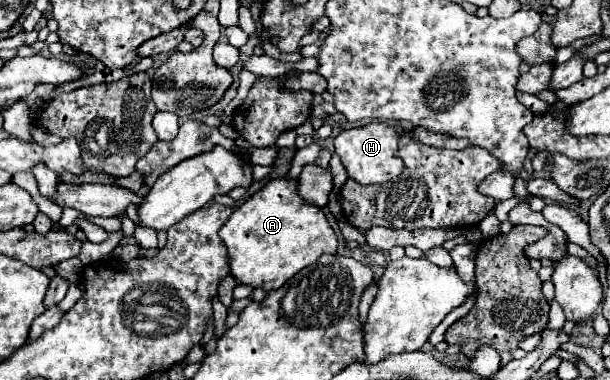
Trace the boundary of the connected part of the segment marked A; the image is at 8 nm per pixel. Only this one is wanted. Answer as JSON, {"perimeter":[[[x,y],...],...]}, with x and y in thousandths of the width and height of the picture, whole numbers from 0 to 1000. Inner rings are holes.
{"perimeter":[[[449,468],[410,526],[384,553],[364,595],[361,626],[374,653],[380,726],[436,768],[456,763],[495,705],[515,695],[528,668],[551,668],[554,626],[528,547],[502,537],[489,511],[489,468]]]}

